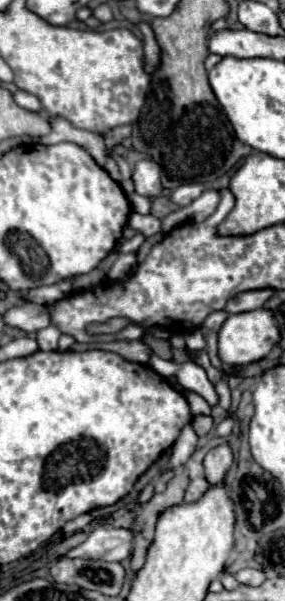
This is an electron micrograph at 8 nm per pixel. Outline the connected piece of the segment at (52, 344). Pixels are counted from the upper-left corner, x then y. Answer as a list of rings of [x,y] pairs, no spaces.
[[[49,325],[45,329],[41,329],[37,333],[37,343],[39,343],[39,349],[41,351],[55,351],[57,349],[57,341],[59,341],[61,333],[57,331],[57,327]]]

